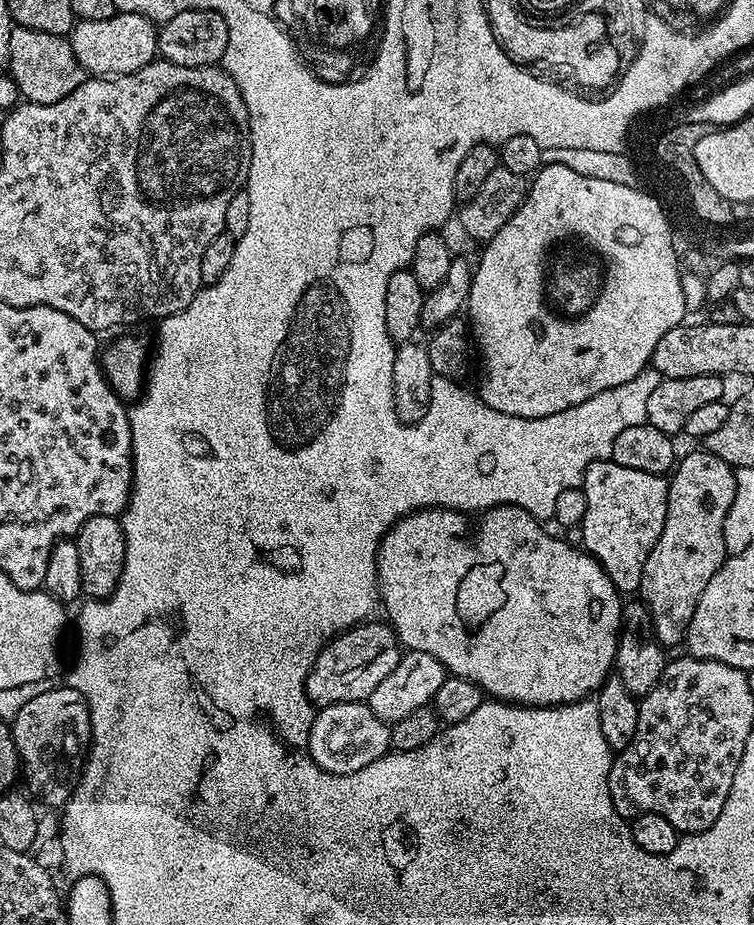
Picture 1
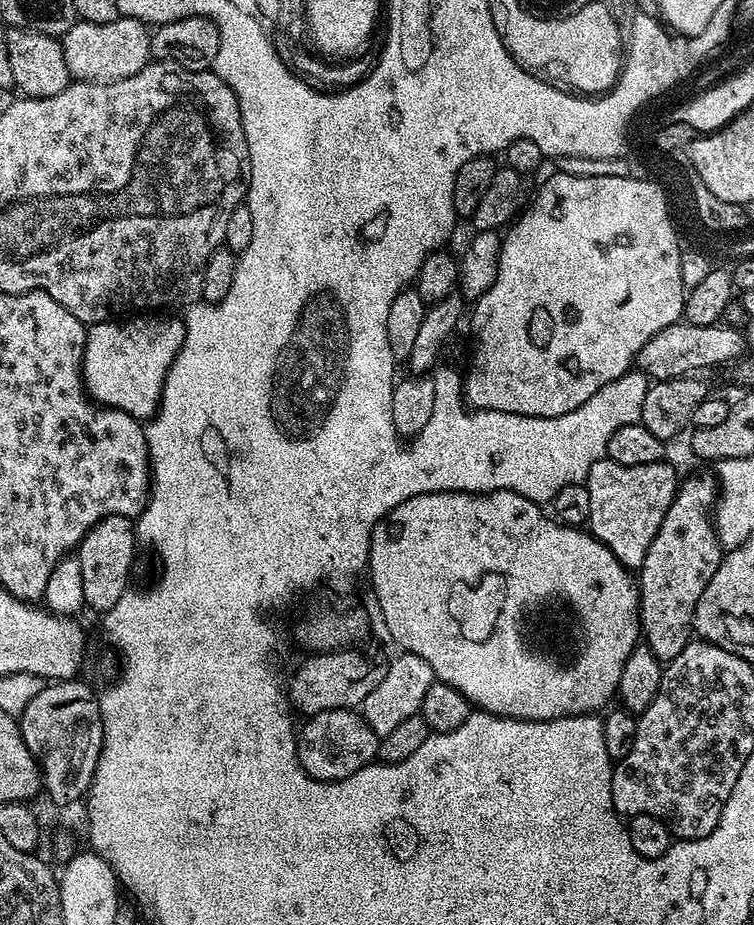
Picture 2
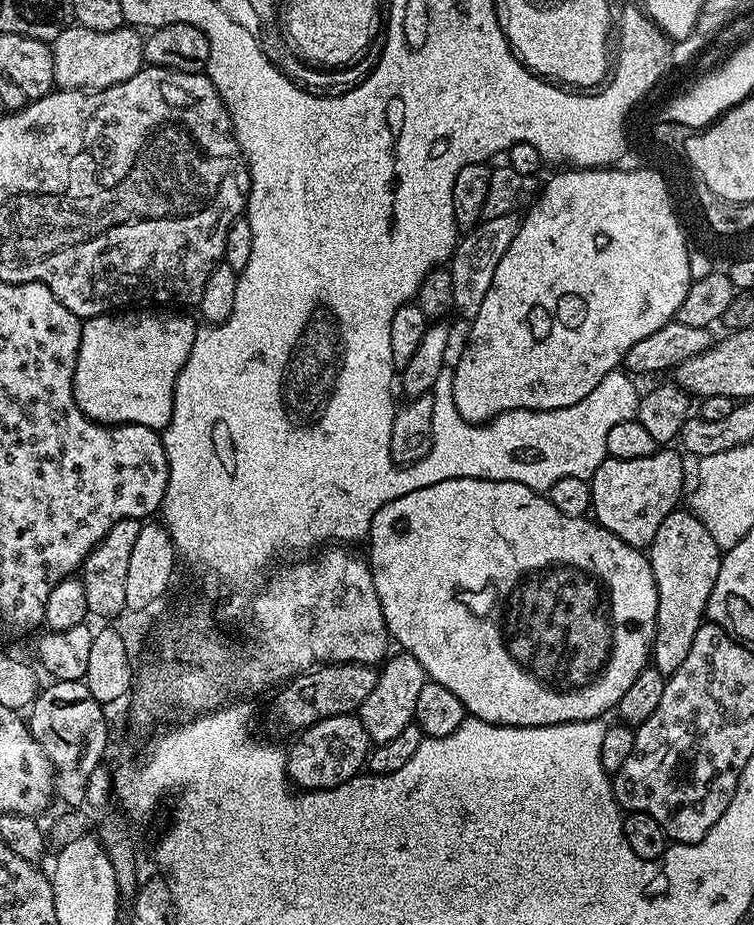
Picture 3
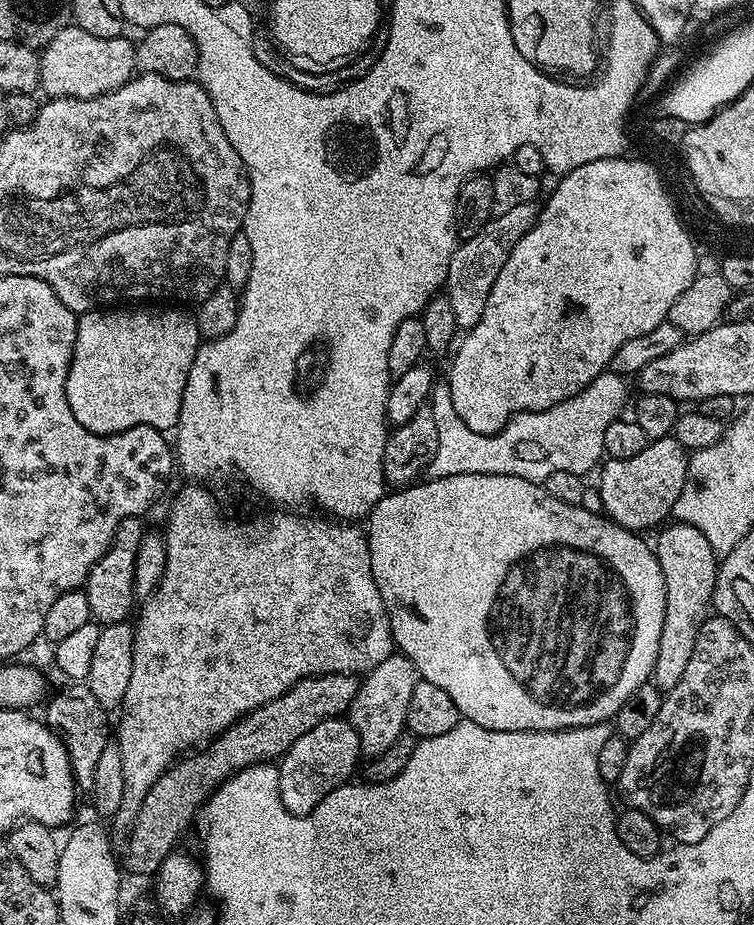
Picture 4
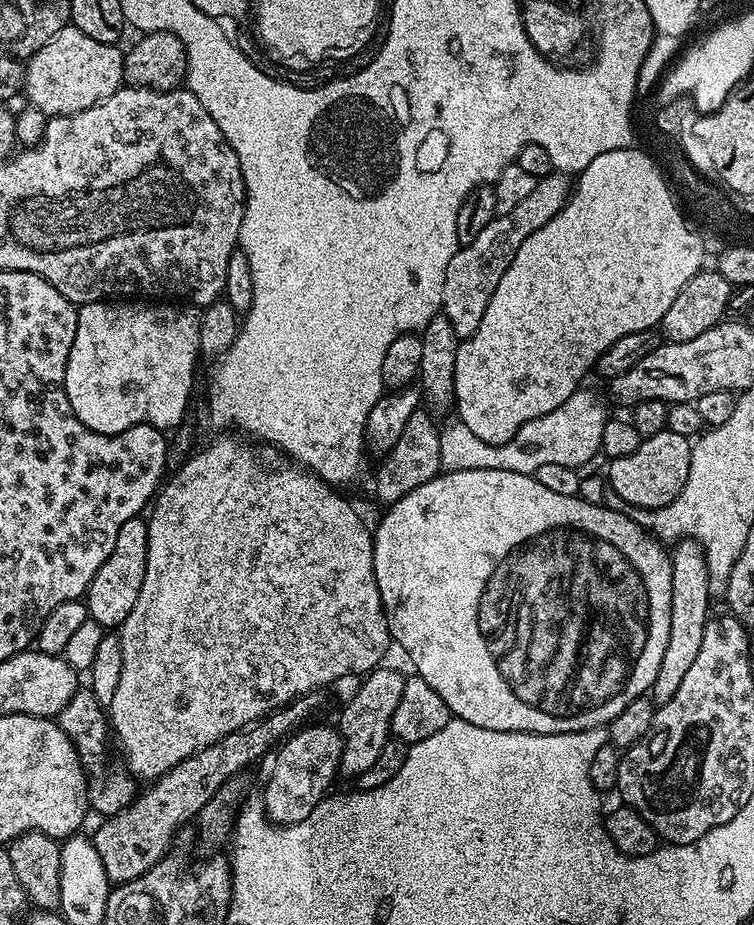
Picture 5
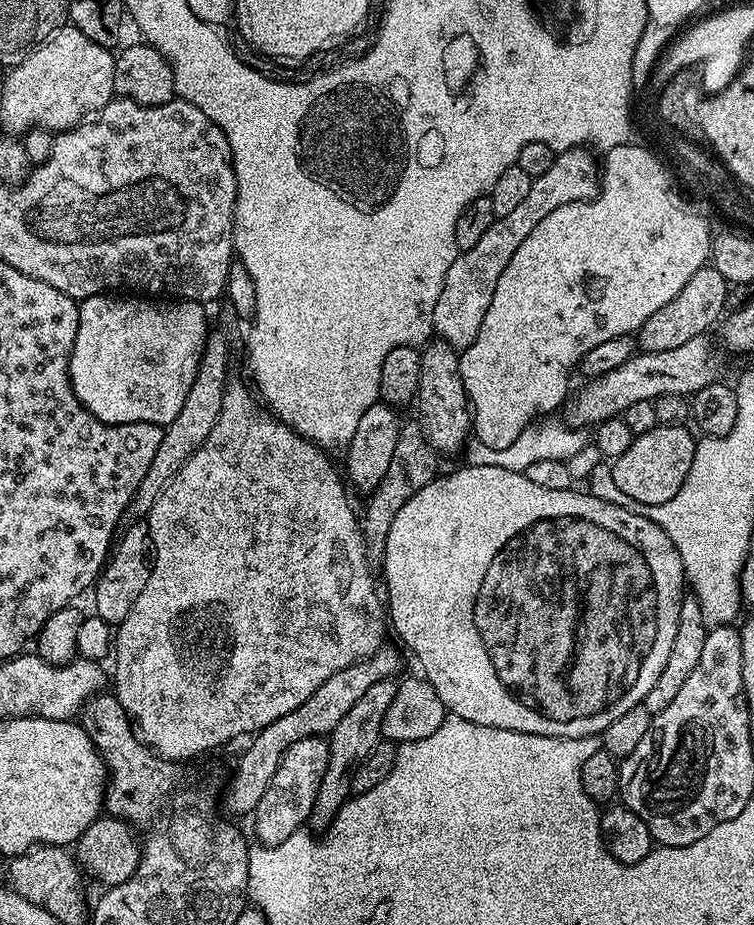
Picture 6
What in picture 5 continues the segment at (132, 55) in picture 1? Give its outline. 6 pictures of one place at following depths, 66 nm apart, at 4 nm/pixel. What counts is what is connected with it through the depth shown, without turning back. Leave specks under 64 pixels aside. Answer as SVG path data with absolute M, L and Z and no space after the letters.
M71 26L58 30L42 50L27 57L24 68L23 95L28 95L27 103L33 108L42 110L45 116L72 116L75 112L86 110L114 94L124 84L124 52L117 45L97 42L82 30Z

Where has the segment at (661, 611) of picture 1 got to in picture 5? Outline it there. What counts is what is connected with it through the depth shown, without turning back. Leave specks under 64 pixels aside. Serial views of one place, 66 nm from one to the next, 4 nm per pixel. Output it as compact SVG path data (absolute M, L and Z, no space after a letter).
M681 540L671 549L672 557L672 598L670 600L670 642L666 642L666 654L662 654L662 663L650 689L650 699L659 706L670 702L682 677L690 671L691 664L702 646L702 630L710 619L708 612L708 571L700 545L694 540Z

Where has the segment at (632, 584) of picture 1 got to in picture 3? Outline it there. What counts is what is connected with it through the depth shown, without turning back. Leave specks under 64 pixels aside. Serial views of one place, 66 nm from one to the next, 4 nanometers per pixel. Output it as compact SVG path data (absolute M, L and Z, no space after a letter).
M664 446L654 454L646 454L646 458L605 458L592 475L591 515L596 523L622 538L622 542L632 548L647 549L654 534L658 534L658 526L666 522L671 512L677 511L679 504L676 503L684 492L685 457L672 450Z

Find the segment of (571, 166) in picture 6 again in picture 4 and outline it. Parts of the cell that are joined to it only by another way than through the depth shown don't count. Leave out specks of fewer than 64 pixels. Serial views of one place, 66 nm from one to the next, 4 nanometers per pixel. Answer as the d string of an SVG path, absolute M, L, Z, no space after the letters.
M535 203L514 206L506 210L506 214L493 215L492 219L469 235L472 237L465 244L464 241L457 243L444 283L457 329L478 326L478 318L482 318L482 310L486 310L486 298L490 298L490 290L494 290L494 282L498 282L498 274L502 274L506 258L510 258L510 250L514 250L514 246L518 246L522 237L535 226L537 215Z

